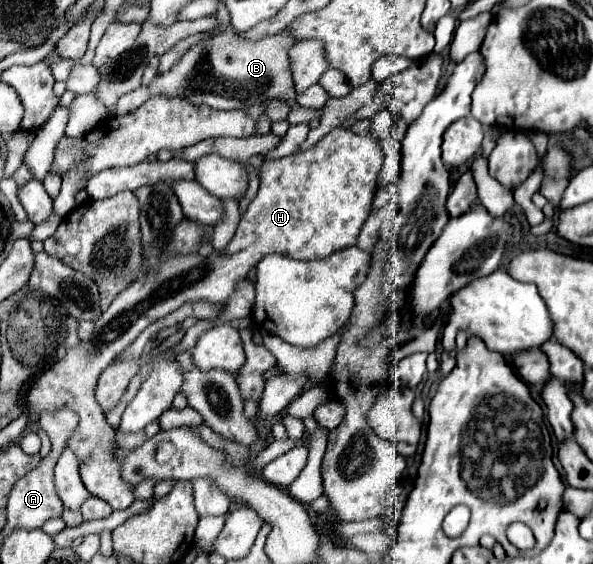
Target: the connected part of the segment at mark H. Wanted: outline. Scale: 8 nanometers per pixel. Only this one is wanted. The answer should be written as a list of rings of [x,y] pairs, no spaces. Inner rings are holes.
[[[335,127],[319,143],[315,143],[313,147],[309,147],[301,153],[281,157],[281,159],[263,161],[259,191],[257,191],[255,199],[249,203],[247,213],[241,215],[239,227],[233,235],[233,241],[227,245],[225,251],[221,251],[221,253],[213,251],[209,257],[201,257],[197,253],[193,253],[189,257],[171,257],[165,263],[161,263],[155,271],[137,279],[133,285],[123,289],[113,299],[113,303],[109,305],[107,311],[101,313],[101,317],[95,321],[93,337],[89,341],[79,341],[73,349],[67,349],[63,359],[53,363],[47,371],[43,371],[41,375],[37,375],[31,381],[31,385],[27,387],[27,391],[23,395],[25,407],[31,413],[43,415],[43,413],[55,411],[59,407],[69,407],[79,415],[79,423],[77,423],[75,431],[71,433],[67,447],[77,455],[77,459],[81,463],[81,469],[79,469],[81,479],[93,497],[107,501],[113,509],[127,509],[135,501],[133,487],[125,485],[125,481],[121,481],[121,471],[119,471],[121,467],[113,457],[113,453],[117,449],[115,429],[105,421],[105,413],[95,399],[97,379],[103,373],[103,369],[121,351],[125,351],[139,337],[139,333],[143,329],[147,329],[153,321],[169,315],[185,301],[225,303],[235,293],[237,283],[241,279],[245,279],[249,269],[255,267],[265,255],[281,253],[281,255],[287,255],[293,259],[309,261],[309,259],[327,257],[327,255],[335,253],[337,249],[345,249],[349,245],[355,245],[357,235],[359,235],[365,219],[371,213],[371,205],[373,205],[373,197],[375,197],[375,189],[377,189],[377,177],[379,177],[383,162],[384,153],[381,151],[381,147],[369,135],[357,135],[351,129],[343,129],[343,127]]]

